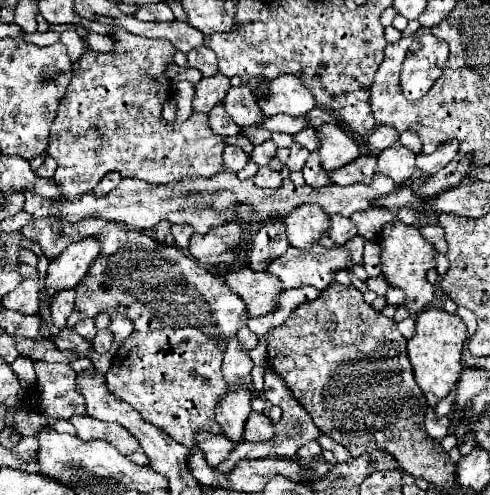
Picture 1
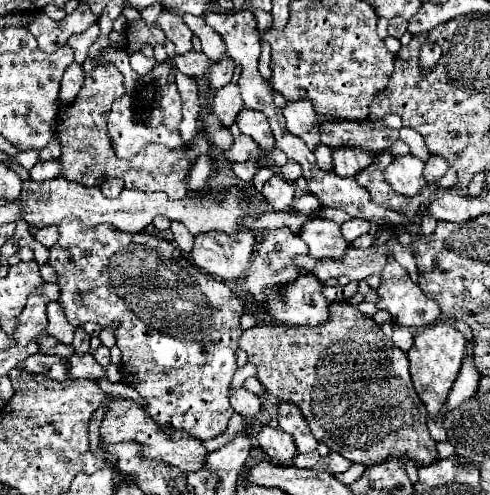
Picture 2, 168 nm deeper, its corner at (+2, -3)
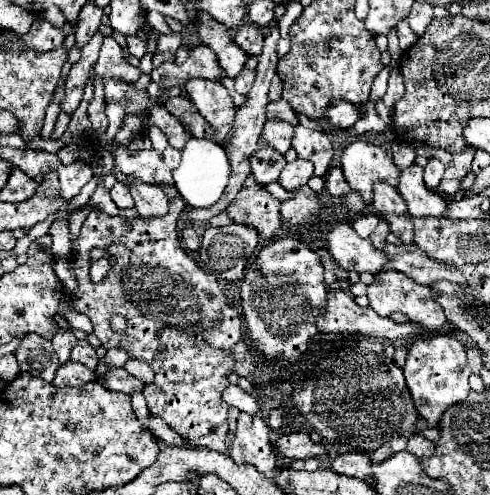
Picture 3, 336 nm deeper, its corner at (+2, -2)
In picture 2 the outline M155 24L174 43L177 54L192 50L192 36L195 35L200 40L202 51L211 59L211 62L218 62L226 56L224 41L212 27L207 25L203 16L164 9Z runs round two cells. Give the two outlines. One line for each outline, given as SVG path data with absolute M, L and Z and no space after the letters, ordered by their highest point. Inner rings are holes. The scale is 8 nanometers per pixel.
M164 9L155 22L163 30L166 37L174 43L177 54L188 53L192 50L192 31L181 18L171 10Z
M171 10L171 12L178 18L181 18L187 27L190 28L192 34L200 40L202 51L211 59L211 62L218 62L220 59L225 58L226 50L224 41L212 27L207 25L203 16L174 12L174 10Z

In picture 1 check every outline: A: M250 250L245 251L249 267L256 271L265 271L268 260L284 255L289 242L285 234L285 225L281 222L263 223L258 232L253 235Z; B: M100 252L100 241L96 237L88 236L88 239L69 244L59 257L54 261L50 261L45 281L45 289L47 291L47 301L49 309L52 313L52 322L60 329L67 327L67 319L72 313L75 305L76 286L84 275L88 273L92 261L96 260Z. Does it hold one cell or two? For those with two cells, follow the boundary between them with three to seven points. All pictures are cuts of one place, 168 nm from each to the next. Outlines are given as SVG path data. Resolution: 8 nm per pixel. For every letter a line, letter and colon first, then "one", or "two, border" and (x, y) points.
A: one
B: two, border (75, 289), (60, 290), (49, 302)

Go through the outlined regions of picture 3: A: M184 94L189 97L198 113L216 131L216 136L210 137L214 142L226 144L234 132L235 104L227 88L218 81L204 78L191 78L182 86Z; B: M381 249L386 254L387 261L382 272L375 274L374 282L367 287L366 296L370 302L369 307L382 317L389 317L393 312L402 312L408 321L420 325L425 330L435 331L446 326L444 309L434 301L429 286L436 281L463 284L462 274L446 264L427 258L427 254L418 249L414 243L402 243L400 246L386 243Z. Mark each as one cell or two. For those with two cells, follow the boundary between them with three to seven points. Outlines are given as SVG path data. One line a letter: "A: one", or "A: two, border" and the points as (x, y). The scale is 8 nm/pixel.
A: one
B: two, border (382, 272), (385, 269), (397, 269), (416, 282), (428, 287)

